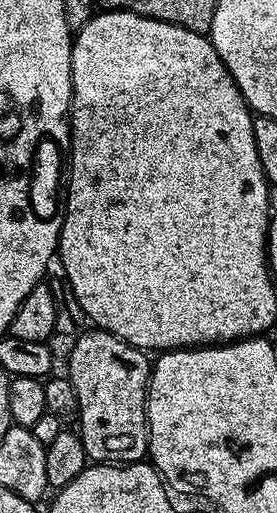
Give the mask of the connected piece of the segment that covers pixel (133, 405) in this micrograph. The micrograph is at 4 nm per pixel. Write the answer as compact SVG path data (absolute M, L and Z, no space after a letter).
M84 330L68 356L68 381L78 394L78 435L89 461L134 464L148 456L150 360L112 332Z

